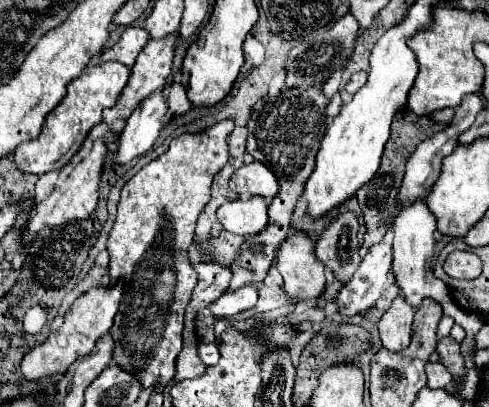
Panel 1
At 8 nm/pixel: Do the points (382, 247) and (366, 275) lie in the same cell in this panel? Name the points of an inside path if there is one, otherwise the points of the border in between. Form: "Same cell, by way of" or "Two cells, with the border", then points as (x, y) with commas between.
Same cell, by way of (374, 261)

